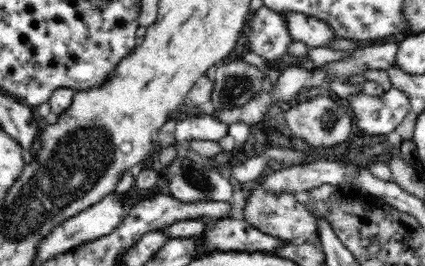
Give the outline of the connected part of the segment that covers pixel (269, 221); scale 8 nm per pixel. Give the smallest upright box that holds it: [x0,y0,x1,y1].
[236,165,318,242]

